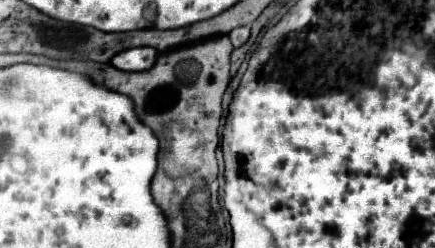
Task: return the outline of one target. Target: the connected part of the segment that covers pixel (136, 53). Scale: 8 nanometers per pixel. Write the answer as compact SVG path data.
M133 47L129 51L117 53L111 59L111 65L121 69L121 71L127 71L127 73L147 71L147 69L151 69L155 65L157 55L159 55L159 51L153 49L153 47Z

